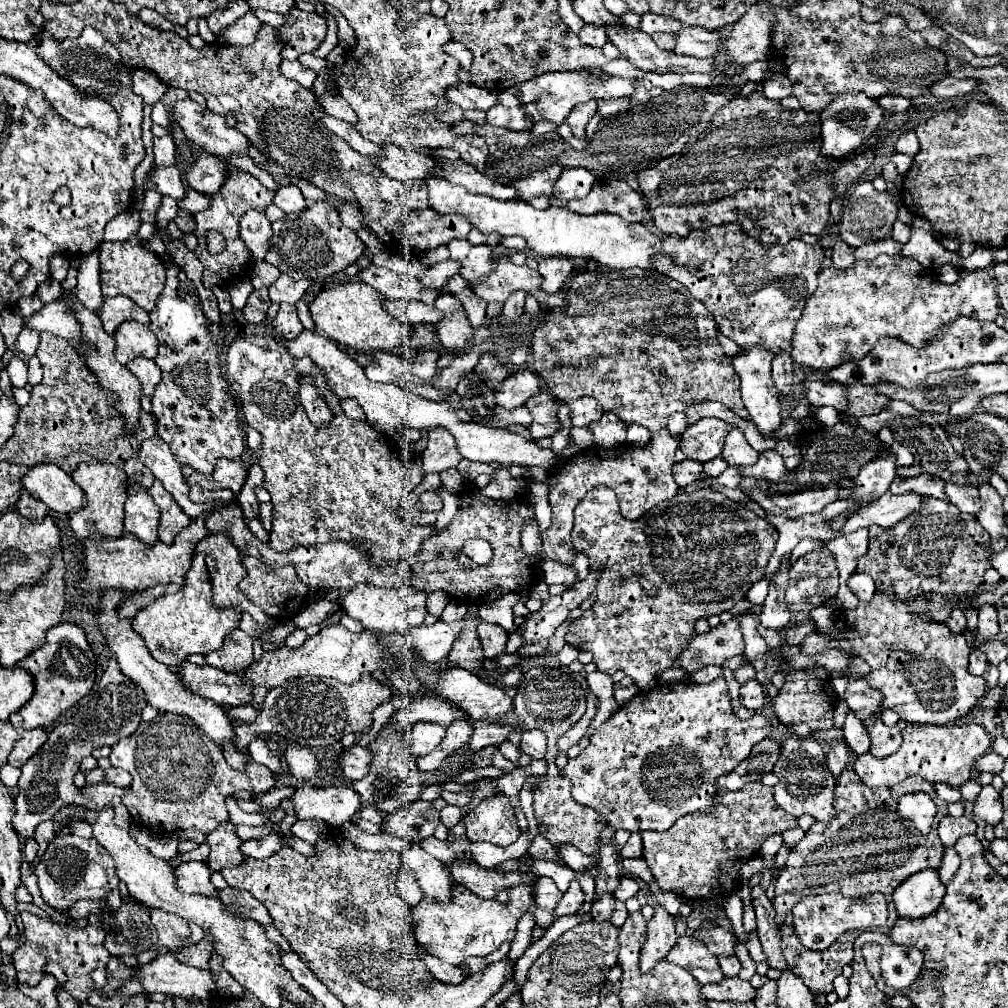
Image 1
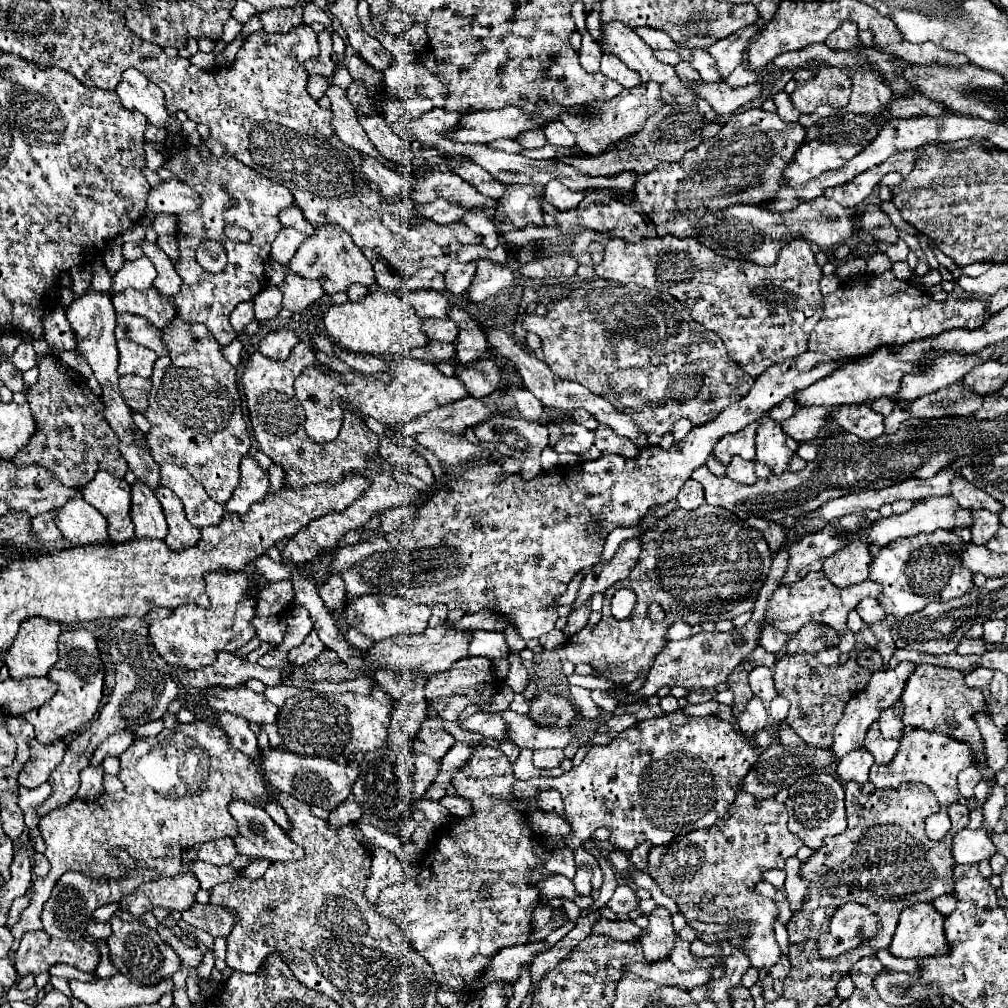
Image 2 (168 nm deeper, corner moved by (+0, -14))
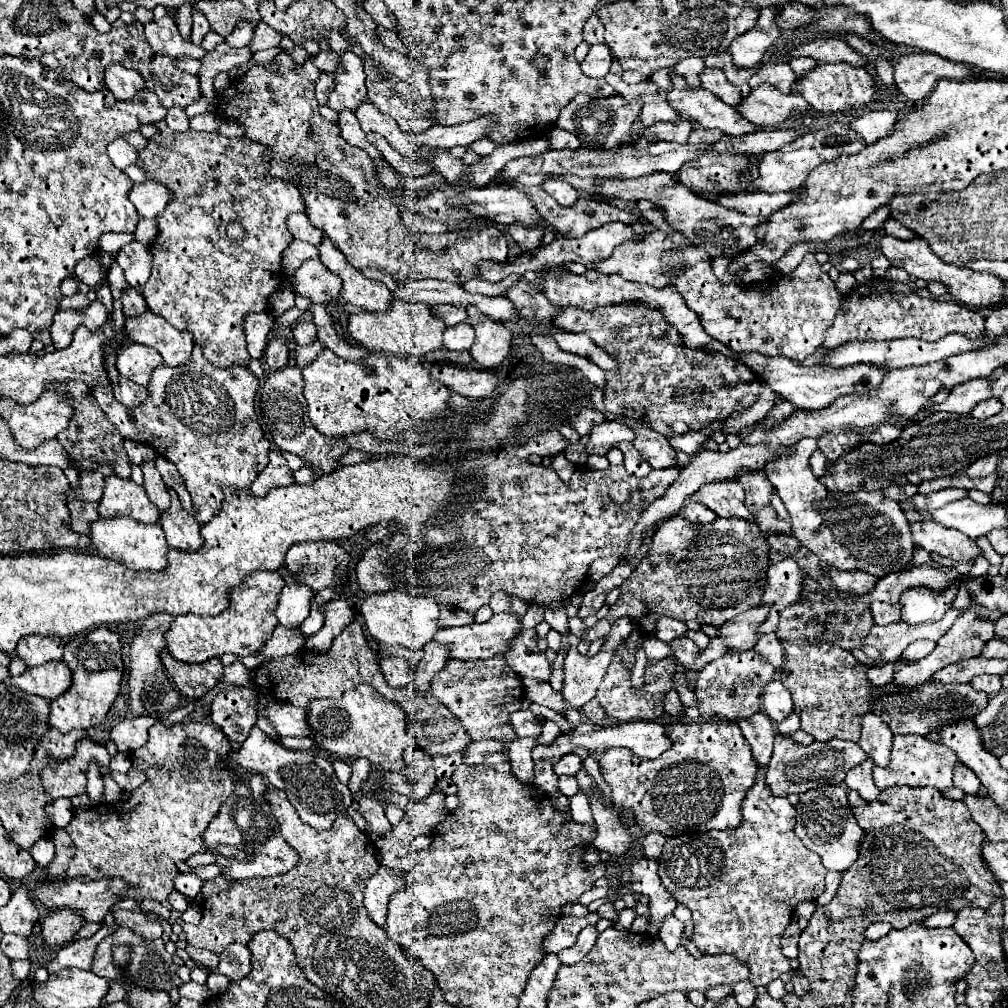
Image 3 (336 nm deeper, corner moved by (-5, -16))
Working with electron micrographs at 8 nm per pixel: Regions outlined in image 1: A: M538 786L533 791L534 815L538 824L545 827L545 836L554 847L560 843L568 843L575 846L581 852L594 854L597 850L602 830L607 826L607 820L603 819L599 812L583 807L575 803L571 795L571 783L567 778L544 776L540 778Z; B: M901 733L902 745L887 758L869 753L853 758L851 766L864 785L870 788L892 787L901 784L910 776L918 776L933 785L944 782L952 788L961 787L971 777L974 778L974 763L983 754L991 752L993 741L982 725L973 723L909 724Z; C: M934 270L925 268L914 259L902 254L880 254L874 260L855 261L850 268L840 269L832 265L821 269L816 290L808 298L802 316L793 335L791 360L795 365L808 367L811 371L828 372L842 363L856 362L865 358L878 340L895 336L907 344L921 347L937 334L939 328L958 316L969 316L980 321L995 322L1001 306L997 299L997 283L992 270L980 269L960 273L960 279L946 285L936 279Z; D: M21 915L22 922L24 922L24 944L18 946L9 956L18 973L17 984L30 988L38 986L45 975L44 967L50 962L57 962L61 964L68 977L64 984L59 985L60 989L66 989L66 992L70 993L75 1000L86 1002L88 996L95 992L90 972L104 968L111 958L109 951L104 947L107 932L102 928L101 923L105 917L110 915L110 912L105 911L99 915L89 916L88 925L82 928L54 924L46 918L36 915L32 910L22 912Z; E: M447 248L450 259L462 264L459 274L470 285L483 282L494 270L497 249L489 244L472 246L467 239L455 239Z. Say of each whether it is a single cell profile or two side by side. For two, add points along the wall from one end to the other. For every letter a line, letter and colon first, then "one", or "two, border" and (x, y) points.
A: one
B: one
C: one
D: one
E: one

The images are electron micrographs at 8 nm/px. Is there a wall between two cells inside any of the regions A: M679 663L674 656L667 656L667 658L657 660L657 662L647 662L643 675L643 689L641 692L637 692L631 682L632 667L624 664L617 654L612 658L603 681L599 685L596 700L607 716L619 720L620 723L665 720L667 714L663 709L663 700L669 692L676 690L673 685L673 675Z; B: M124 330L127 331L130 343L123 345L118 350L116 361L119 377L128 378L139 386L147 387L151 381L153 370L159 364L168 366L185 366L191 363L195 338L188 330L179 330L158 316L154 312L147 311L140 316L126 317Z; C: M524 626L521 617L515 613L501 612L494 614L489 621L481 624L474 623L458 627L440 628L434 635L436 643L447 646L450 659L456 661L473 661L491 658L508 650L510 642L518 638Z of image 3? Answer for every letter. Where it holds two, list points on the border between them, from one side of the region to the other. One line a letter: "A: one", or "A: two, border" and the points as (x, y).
A: one
B: two, border (130, 343), (134, 341), (149, 345), (164, 361)
C: one

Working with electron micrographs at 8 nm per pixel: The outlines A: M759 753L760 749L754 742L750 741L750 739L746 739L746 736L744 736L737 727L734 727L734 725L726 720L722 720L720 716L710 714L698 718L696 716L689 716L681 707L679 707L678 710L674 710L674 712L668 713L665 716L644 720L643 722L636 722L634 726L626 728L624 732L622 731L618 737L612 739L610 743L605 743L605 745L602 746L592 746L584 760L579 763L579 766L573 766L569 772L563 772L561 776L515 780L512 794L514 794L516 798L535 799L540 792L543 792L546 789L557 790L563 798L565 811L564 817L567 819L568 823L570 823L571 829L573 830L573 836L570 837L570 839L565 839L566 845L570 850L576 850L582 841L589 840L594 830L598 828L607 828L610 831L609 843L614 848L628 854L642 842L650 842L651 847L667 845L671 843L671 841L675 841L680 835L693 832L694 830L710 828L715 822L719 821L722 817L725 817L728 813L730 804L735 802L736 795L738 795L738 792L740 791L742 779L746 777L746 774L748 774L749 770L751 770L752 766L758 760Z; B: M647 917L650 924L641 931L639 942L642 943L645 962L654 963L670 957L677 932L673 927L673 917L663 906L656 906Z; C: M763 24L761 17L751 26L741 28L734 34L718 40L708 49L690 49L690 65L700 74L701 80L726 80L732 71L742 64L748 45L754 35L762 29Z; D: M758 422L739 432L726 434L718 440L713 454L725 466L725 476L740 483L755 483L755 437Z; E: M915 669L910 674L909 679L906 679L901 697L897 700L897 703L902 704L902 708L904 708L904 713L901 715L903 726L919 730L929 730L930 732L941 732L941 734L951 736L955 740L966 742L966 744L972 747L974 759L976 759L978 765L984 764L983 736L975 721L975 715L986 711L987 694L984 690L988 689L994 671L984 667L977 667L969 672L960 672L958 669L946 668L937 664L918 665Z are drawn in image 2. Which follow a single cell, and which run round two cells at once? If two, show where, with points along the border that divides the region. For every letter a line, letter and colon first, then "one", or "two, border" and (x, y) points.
A: one
B: one
C: two, border (707, 49), (706, 51), (714, 61), (715, 69), (721, 79)
D: two, border (754, 461), (735, 455), (725, 467)
E: two, border (965, 672), (964, 681), (970, 687), (983, 690)

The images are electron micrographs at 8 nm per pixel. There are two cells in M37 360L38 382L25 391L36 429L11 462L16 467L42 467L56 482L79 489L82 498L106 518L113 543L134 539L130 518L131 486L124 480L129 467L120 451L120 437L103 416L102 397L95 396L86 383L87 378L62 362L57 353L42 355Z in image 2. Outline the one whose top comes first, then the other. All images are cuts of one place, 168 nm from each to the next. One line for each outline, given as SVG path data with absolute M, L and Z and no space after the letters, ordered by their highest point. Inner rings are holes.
M57 353L42 355L37 360L38 382L25 391L36 429L11 462L16 467L42 467L56 482L79 490L99 471L124 479L129 467L120 451L120 437L103 416L102 397L95 396L86 383L87 378L62 362Z
M99 471L80 491L82 498L106 518L108 535L113 543L134 539L130 518L131 486L126 480Z

